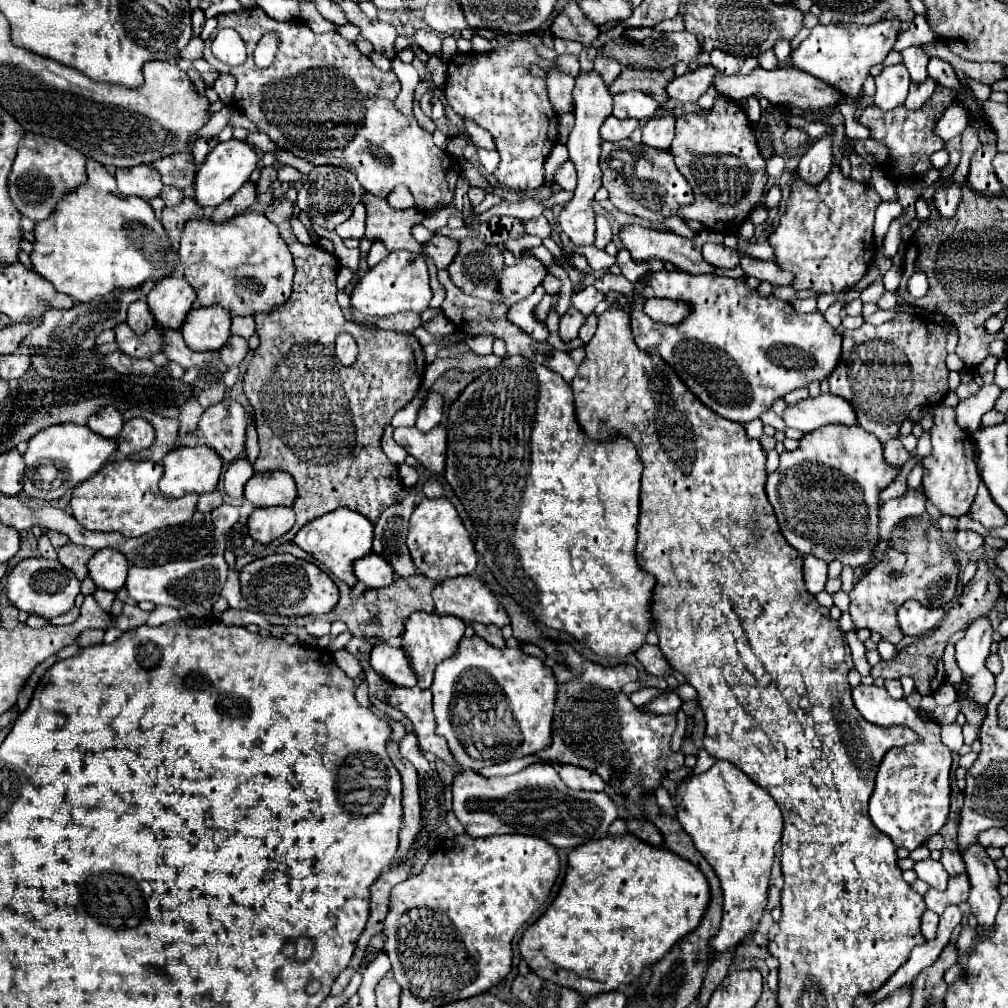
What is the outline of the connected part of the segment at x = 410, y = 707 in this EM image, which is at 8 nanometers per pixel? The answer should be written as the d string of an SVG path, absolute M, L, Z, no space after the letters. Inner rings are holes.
M364 662L364 672L366 672L366 680L368 680L368 686L370 686L370 694L374 696L386 696L386 702L392 706L396 706L400 712L406 714L406 718L412 722L414 726L414 732L418 736L418 746L424 750L424 752L430 752L434 754L436 758L440 758L442 762L446 762L450 768L454 768L456 772L460 772L462 768L456 764L456 760L452 758L448 746L446 746L446 740L436 736L434 734L434 728L436 728L436 722L434 722L434 714L432 714L432 693L430 689L418 688L400 688L400 686L392 686L388 680L384 680L380 674L376 674L368 662Z

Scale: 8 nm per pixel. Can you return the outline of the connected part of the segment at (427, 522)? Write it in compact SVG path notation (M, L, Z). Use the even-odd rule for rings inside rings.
M444 496L432 498L432 500L424 498L414 508L406 544L408 544L412 562L418 568L418 572L428 578L434 578L438 582L444 578L452 578L452 576L468 576L474 572L474 568L478 564L472 536L464 528L454 504Z

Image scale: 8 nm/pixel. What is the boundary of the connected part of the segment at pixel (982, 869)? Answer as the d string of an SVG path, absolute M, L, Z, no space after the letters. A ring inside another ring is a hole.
M976 844L964 854L966 862L966 872L970 876L970 898L968 904L972 914L978 920L980 928L990 928L994 924L998 906L1000 906L1000 896L998 896L998 870L994 862L988 858L986 848Z

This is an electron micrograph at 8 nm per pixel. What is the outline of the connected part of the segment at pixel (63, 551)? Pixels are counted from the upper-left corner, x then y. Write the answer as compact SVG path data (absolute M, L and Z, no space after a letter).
M66 544L58 550L58 560L64 568L68 568L70 572L74 572L74 576L78 580L84 580L88 570L86 570L86 562L92 558L96 550L92 548L84 548L84 546L76 546L76 544Z

